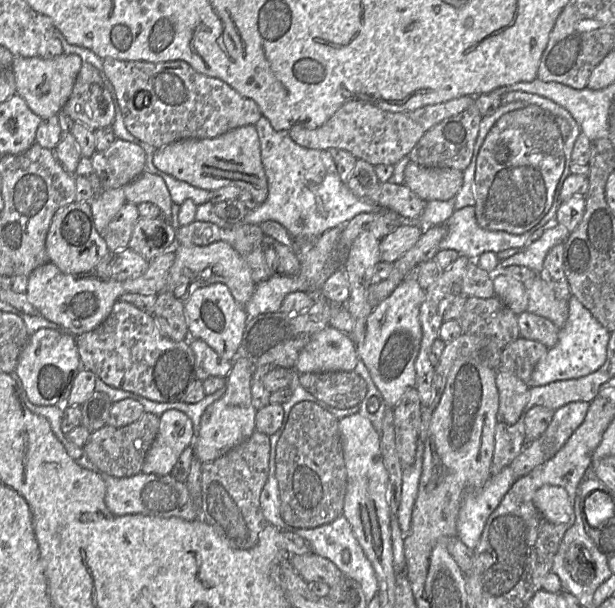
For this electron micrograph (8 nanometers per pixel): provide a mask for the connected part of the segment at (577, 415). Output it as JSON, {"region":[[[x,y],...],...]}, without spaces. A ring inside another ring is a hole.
{"region":[[[573,401],[554,411],[554,415],[542,437],[543,450],[552,458],[583,422],[590,403]]]}

